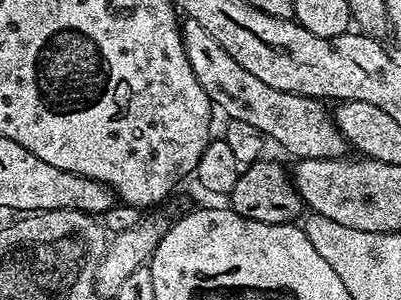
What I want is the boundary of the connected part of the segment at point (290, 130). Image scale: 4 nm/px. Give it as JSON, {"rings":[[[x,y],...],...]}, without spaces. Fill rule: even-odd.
{"rings":[[[183,19],[180,24],[184,50],[188,54],[188,60],[192,62],[192,72],[196,74],[196,80],[208,94],[211,105],[215,109],[223,108],[230,120],[248,122],[248,126],[256,126],[262,135],[274,140],[282,148],[287,148],[299,161],[306,159],[334,159],[341,160],[347,155],[348,145],[342,137],[340,130],[334,125],[334,117],[331,109],[321,100],[313,100],[310,96],[301,96],[291,92],[272,90],[265,82],[260,82],[256,74],[248,74],[200,26],[200,22]]]}

